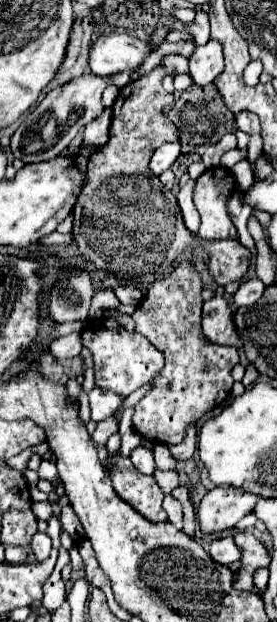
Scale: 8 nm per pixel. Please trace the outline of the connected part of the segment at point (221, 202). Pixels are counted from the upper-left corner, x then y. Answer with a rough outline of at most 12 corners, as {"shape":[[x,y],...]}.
{"shape":[[207,169],[195,179],[201,239],[237,239],[227,215],[233,175]]}

